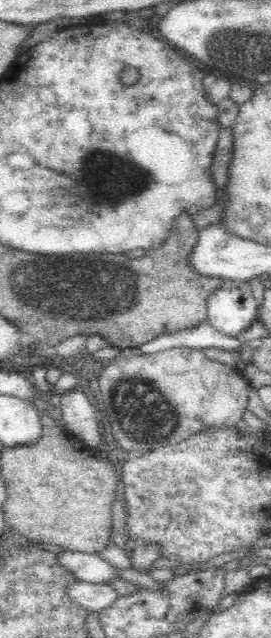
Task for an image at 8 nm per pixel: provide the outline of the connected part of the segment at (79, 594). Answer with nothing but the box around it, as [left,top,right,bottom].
[66,581,119,612]

